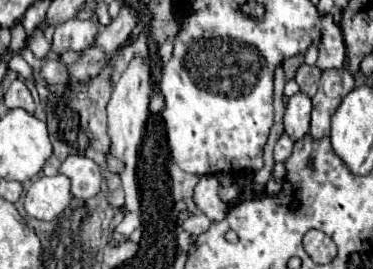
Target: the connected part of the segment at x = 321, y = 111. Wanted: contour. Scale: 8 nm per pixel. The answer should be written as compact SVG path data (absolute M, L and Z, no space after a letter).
M327 69L321 75L319 89L313 97L313 115L311 115L311 137L321 139L329 135L329 119L333 109L341 103L341 97L355 87L355 79L347 69Z

